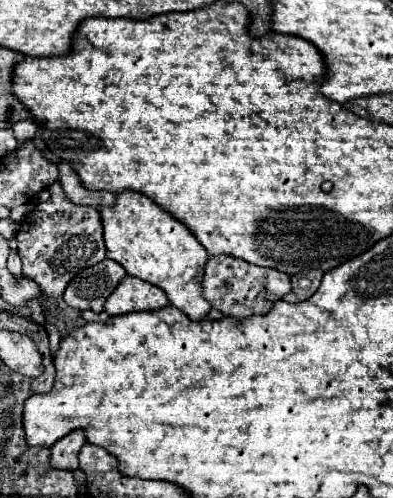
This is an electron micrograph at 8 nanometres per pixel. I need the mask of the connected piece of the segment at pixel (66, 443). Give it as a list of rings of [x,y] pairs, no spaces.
[[[72,430],[70,434],[66,434],[64,438],[60,438],[54,446],[52,446],[52,460],[50,464],[54,468],[68,468],[68,470],[76,470],[78,468],[78,452],[80,446],[86,442],[84,438],[84,430]]]

